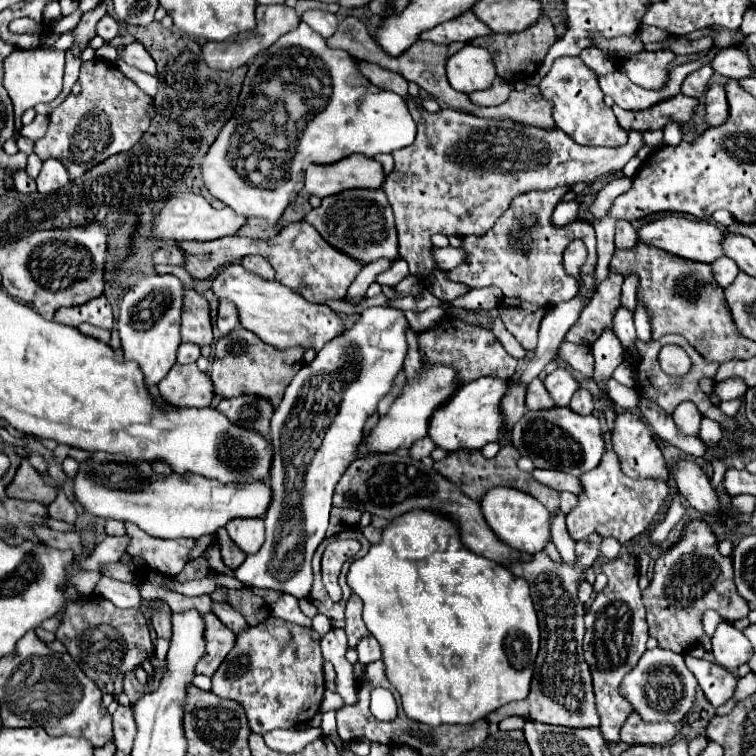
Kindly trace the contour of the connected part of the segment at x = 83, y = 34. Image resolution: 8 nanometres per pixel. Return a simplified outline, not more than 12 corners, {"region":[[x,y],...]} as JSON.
{"region":[[101,1],[83,15],[73,33],[73,45],[83,51],[95,37],[99,19],[107,13]]}

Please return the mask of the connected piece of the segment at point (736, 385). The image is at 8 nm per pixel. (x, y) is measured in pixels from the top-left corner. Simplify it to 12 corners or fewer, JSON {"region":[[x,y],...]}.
{"region":[[741,379],[715,383],[713,393],[721,401],[741,399],[747,385]]}

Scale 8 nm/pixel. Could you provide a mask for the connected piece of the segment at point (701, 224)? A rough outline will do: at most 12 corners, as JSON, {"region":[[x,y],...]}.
{"region":[[667,215],[645,223],[641,243],[713,263],[723,231]]}

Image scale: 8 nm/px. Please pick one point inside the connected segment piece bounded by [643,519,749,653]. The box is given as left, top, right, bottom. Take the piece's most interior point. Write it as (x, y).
(692, 576)

